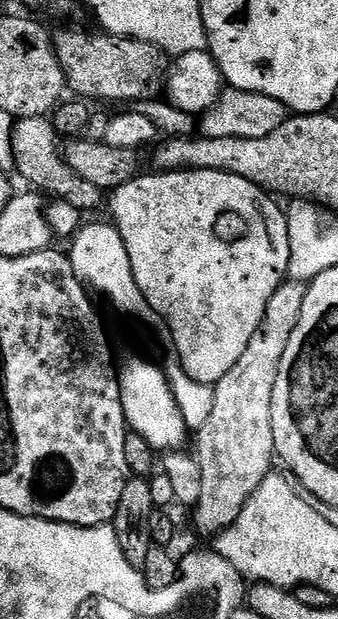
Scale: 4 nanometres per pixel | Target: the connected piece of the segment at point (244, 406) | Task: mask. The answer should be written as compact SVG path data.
M286 279L270 295L270 303L266 303L266 315L262 315L262 323L258 331L250 339L250 347L242 353L242 359L226 371L226 375L214 386L214 407L210 411L210 419L195 434L196 449L194 456L202 467L202 495L194 507L196 525L204 533L219 535L229 529L238 519L242 507L258 491L262 479L273 472L276 444L274 443L274 423L272 422L272 400L274 399L274 383L278 383L278 371L282 367L282 355L286 355L286 346L290 344L290 335L294 335L294 327L298 327L298 315L302 315L302 303L306 299L306 285L303 281Z

